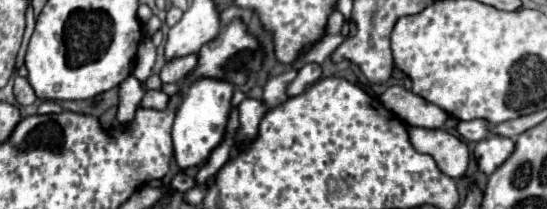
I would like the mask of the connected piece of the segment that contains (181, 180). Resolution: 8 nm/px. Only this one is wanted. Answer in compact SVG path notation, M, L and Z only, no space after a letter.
M178 172L178 174L170 180L168 186L174 188L174 190L180 190L180 192L186 192L186 190L190 190L190 188L194 186L194 178L188 176L188 174L184 174L184 172Z

